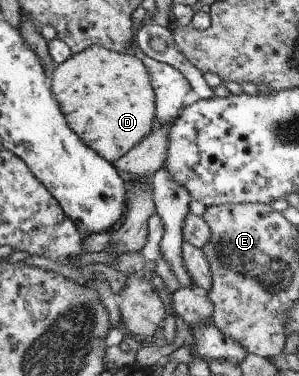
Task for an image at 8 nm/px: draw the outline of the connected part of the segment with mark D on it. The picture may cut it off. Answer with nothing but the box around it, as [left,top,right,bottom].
[50,45,154,162]

